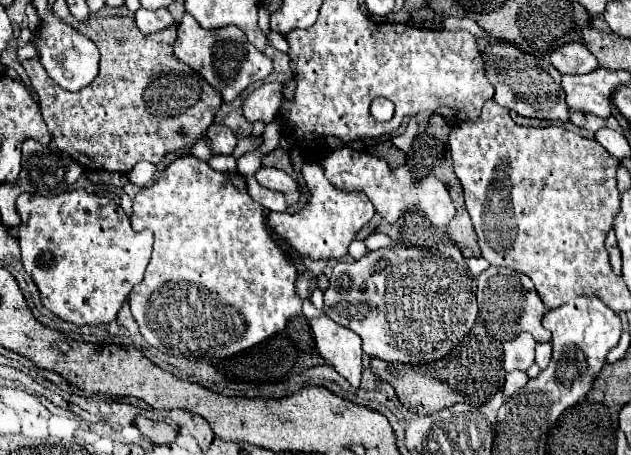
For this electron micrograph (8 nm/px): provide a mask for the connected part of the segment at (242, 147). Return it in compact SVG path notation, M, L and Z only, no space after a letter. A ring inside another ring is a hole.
M262 136L260 137L245 137L238 140L236 149L233 152L234 158L239 158L245 153L249 152L249 147L255 147L254 145L260 145L262 143Z

